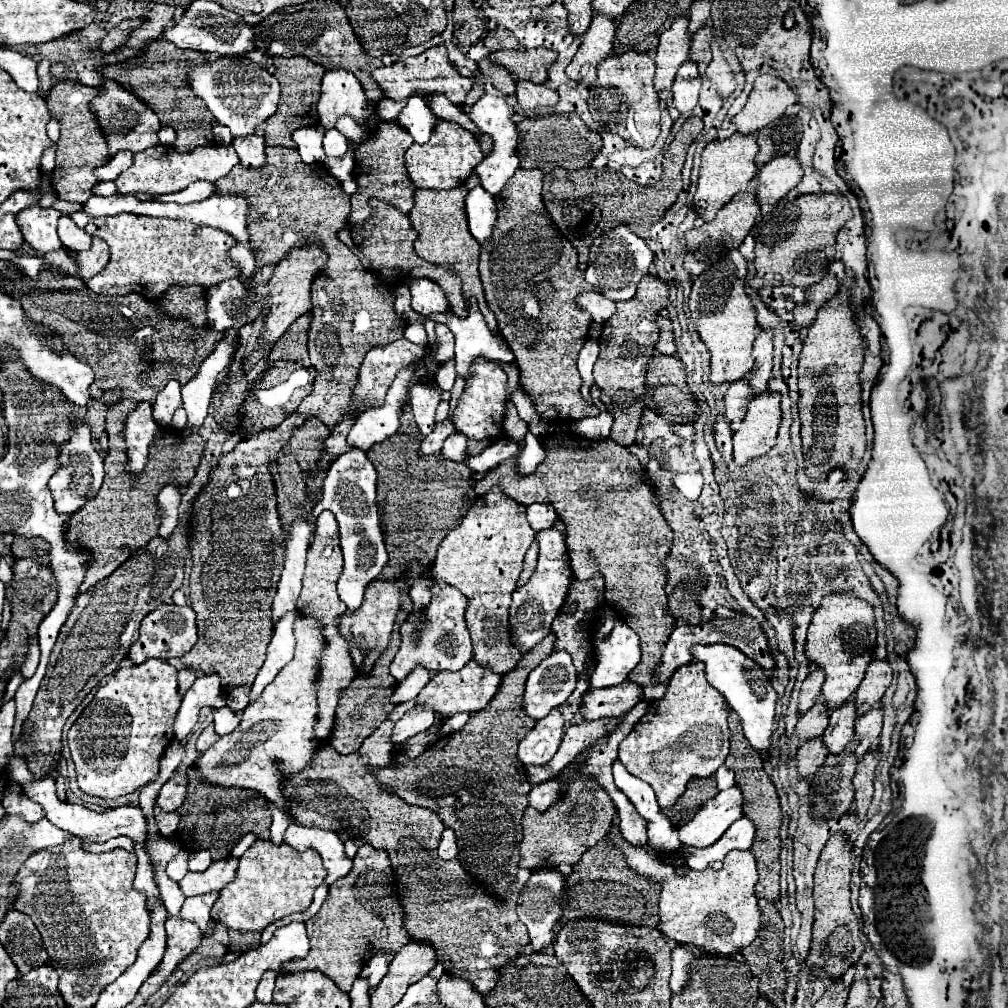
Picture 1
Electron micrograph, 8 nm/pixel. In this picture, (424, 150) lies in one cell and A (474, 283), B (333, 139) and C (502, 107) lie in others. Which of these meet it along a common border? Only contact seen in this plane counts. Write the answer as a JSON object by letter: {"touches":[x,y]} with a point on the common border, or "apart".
{"A":{"touches":[440,188]},"B":"apart","C":{"touches":[479,163]}}

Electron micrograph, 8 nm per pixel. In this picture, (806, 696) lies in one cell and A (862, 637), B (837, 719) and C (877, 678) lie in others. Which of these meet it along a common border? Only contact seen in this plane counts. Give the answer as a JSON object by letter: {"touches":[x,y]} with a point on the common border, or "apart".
{"A":{"touches":[823,679]},"B":"apart","C":"apart"}

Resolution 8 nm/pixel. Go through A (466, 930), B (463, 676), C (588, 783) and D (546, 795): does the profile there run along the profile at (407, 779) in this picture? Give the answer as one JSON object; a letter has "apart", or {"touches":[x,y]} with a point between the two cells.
{"A":{"touches":[398,795]},"B":{"touches":[493,697]},"C":{"touches":[521,838]},"D":{"touches":[526,796]}}

